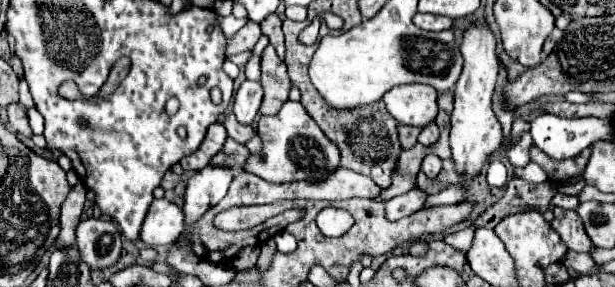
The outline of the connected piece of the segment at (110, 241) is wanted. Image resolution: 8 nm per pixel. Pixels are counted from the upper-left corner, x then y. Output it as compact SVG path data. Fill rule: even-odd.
M87 218L77 226L77 248L91 270L113 266L121 256L121 234L107 220Z

